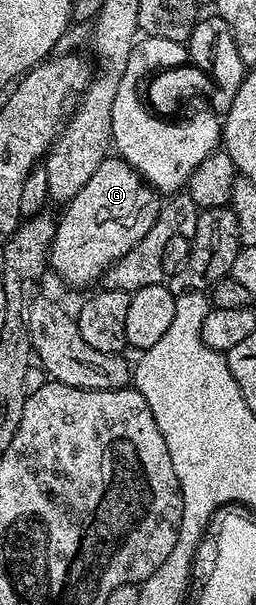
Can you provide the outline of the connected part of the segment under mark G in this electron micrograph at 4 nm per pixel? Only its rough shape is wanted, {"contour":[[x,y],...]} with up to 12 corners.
{"contour":[[108,157],[57,216],[49,253],[97,284],[158,226],[159,192]]}

